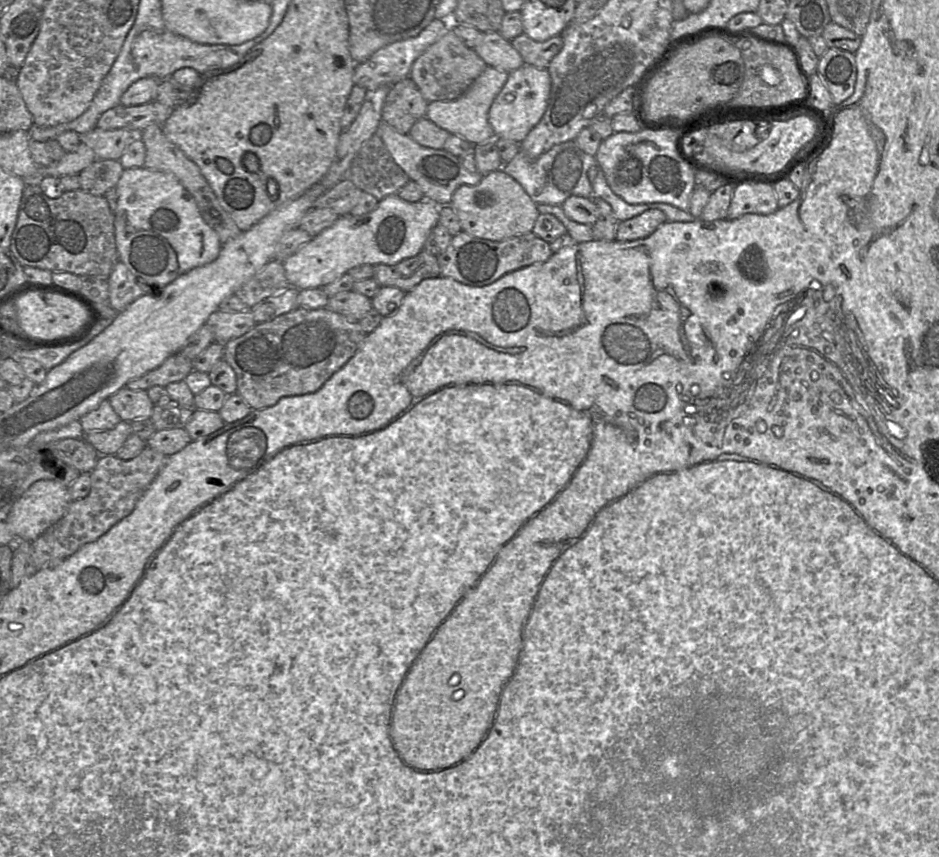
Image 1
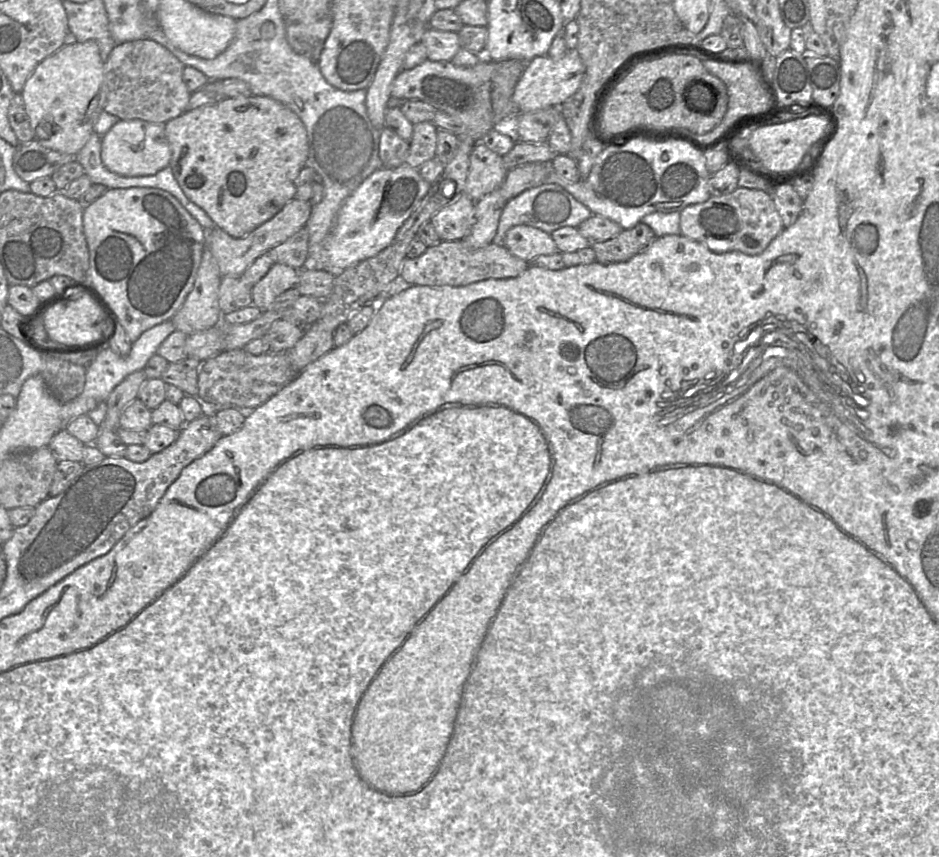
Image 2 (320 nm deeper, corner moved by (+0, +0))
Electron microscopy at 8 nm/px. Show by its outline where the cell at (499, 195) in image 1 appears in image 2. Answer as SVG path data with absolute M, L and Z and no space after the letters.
M466 193L443 207L430 219L441 240L464 239L474 224L475 203Z

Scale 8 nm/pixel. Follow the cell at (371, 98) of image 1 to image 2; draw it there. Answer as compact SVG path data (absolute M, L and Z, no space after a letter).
M290 200L277 214L244 237L233 237L218 227L206 232L206 245L215 257L222 277L240 277L243 272L262 254L282 244L303 228L312 210L311 201Z

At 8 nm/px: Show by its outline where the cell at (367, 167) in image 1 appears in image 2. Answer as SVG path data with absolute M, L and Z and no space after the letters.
M432 122L414 124L410 148L403 163L419 168L424 162L436 157L438 130Z

